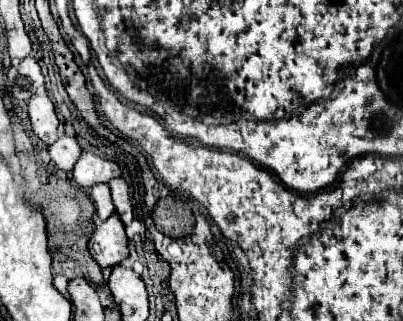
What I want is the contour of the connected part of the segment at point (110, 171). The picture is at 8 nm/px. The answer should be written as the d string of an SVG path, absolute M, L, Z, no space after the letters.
M84 151L72 169L72 177L80 187L88 189L90 185L108 183L112 177L120 177L120 167L114 161Z

